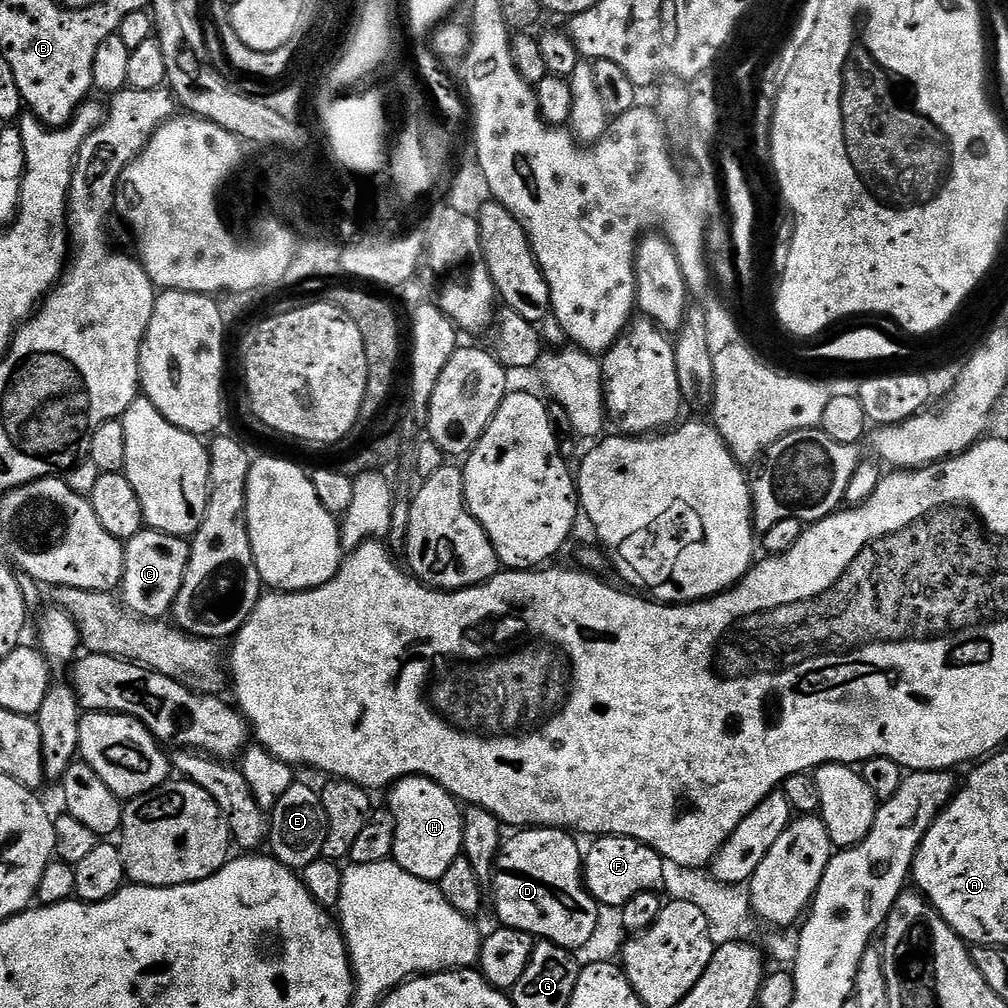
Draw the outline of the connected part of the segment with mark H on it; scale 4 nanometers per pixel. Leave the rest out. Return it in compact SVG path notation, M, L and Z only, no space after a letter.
M403 776L391 785L388 794L386 808L392 813L396 831L391 859L418 878L440 881L450 862L462 855L464 813L461 805L438 782L425 776Z

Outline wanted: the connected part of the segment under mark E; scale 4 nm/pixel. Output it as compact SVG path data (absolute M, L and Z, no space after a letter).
M294 782L270 810L270 819L266 824L266 844L272 847L271 855L278 863L293 870L303 870L310 866L310 862L323 857L327 833L328 819L320 792L308 784Z

